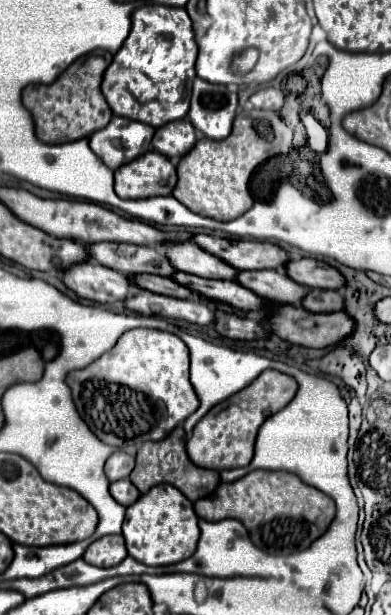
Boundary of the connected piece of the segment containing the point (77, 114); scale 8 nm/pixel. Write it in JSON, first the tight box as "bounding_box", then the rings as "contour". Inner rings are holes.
{"bounding_box":[22,51,112,145],"contour":[[[98,51],[88,53],[80,59],[76,59],[58,77],[58,81],[54,81],[50,85],[28,85],[24,89],[22,101],[34,117],[36,133],[38,133],[40,141],[52,143],[52,145],[78,141],[78,139],[84,139],[86,135],[92,135],[94,131],[106,127],[106,123],[112,119],[112,111],[100,91],[100,83],[102,83],[104,69],[110,65],[110,61],[112,61],[110,53],[98,53]]]}

